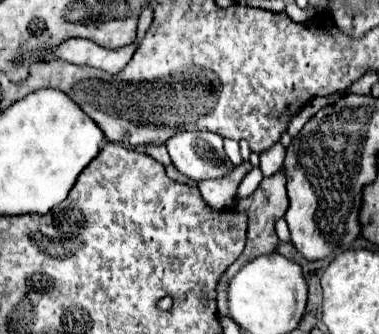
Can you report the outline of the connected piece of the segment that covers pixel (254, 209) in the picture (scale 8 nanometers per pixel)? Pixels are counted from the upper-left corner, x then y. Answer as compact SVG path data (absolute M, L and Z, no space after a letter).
M283 170L275 172L273 176L263 178L263 182L259 184L259 188L257 188L251 196L243 198L243 200L237 200L237 204L235 204L235 210L247 214L247 220L249 220L249 226L247 226L247 246L245 246L243 254L225 270L225 274L221 276L221 280L219 280L219 284L217 284L217 310L219 310L221 316L229 316L229 312L227 312L227 300L225 300L225 296L227 296L225 288L227 288L229 278L231 278L239 268L243 268L249 260L257 258L257 254L269 254L269 252L273 252L275 246L277 246L277 242L279 242L279 240L277 240L277 234L275 234L275 230L273 230L273 226L275 226L275 220L285 214L287 204L289 204L289 202L287 202L287 190L285 190L285 178L287 178L287 176L285 176Z

